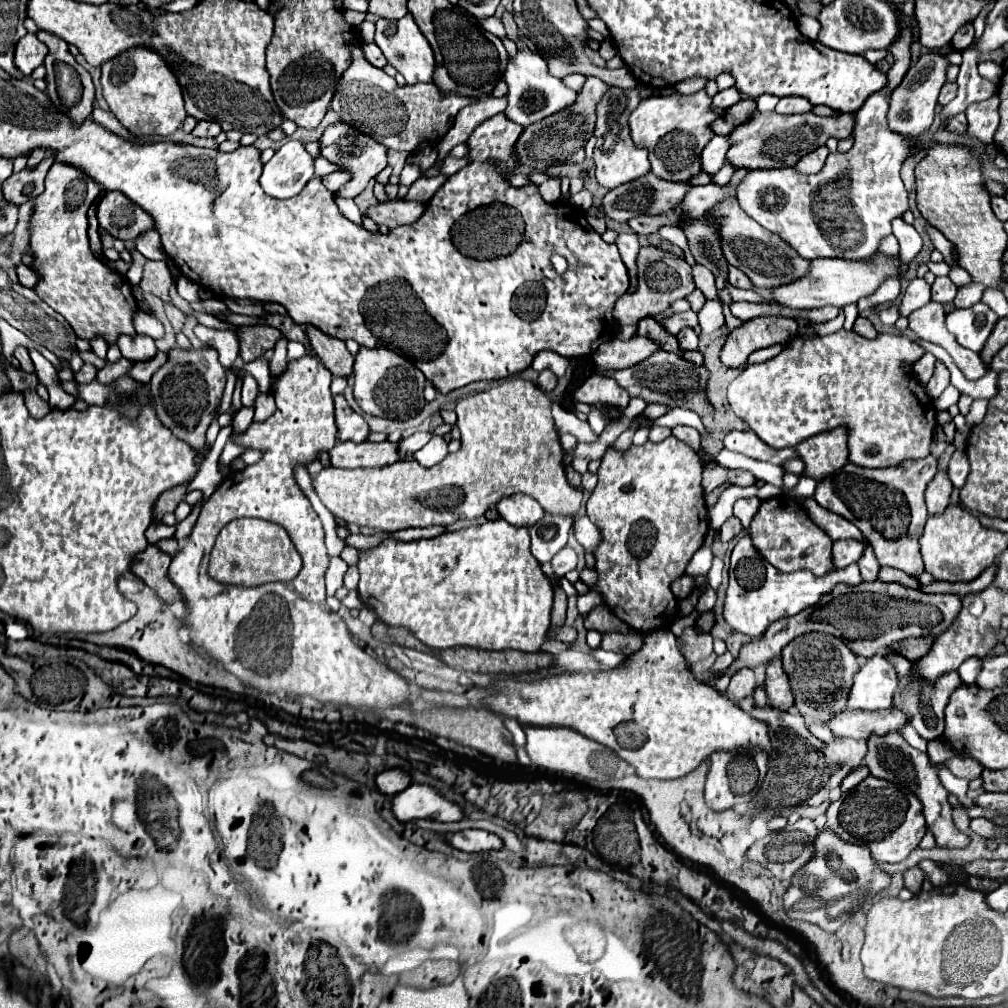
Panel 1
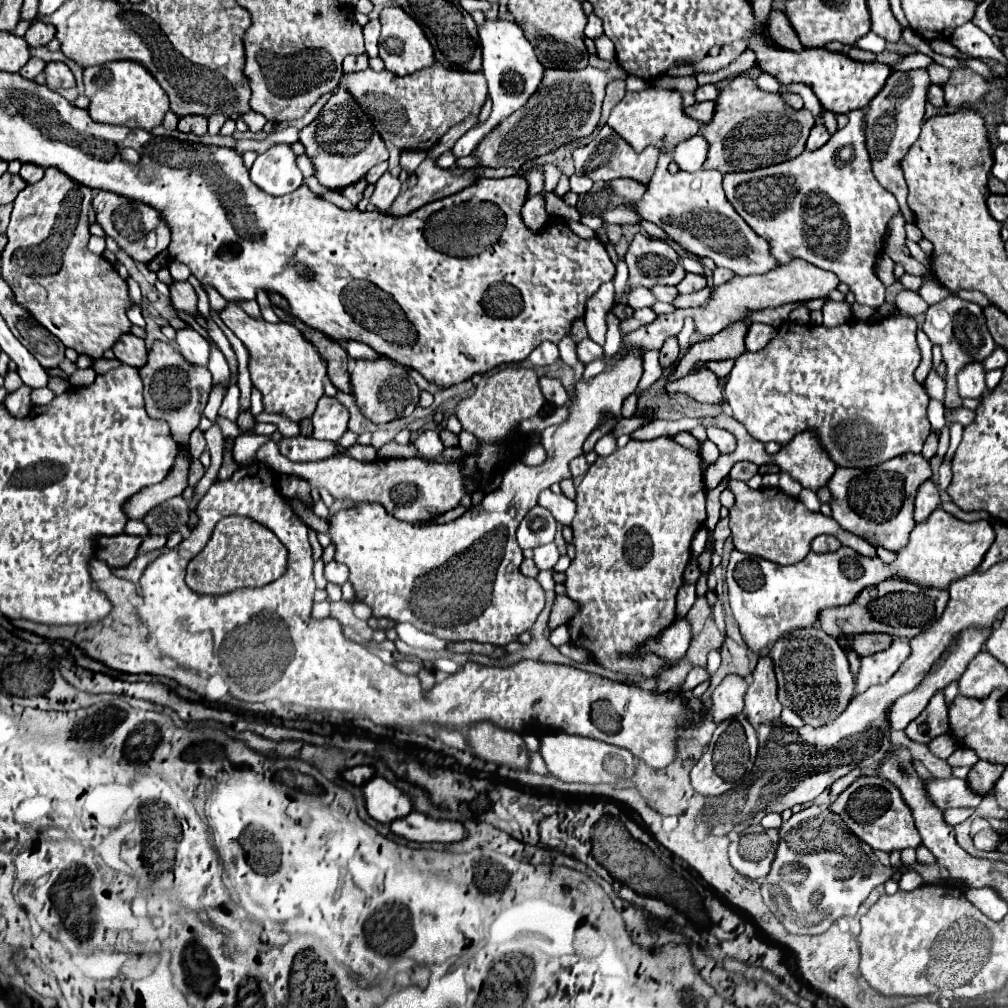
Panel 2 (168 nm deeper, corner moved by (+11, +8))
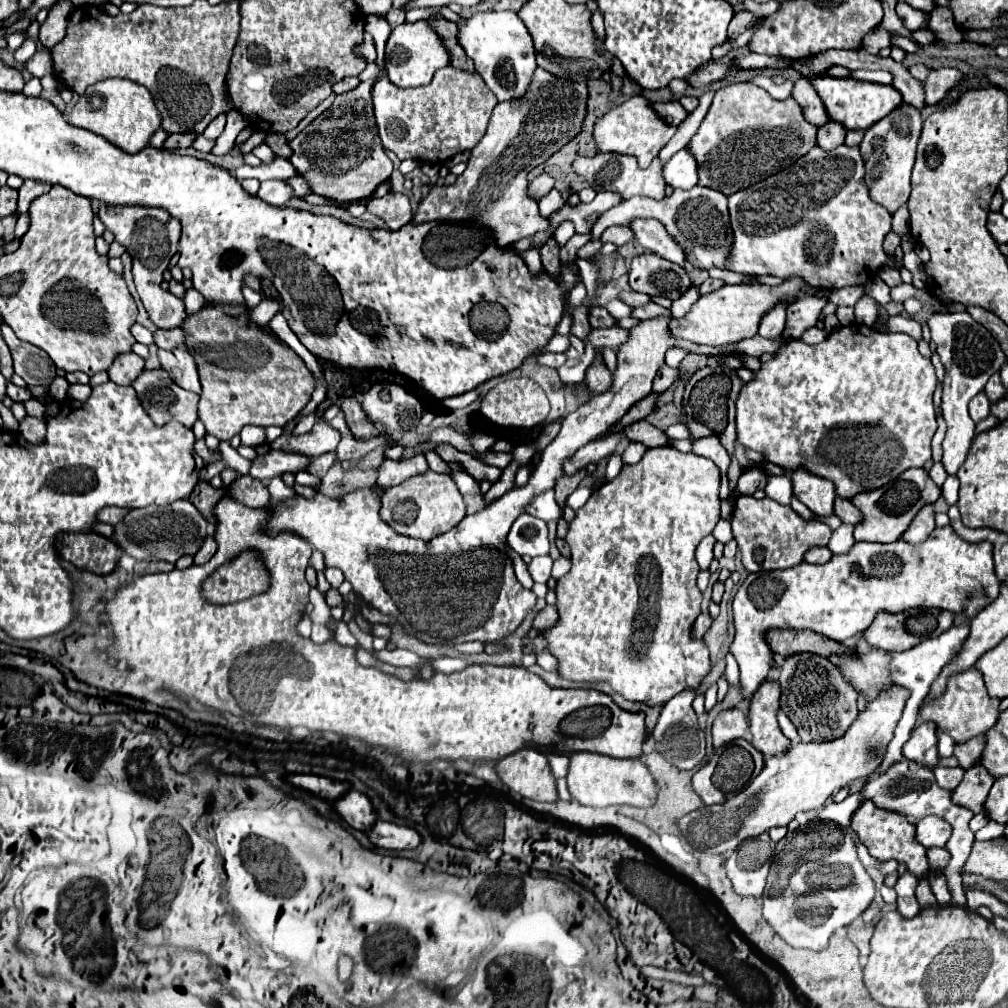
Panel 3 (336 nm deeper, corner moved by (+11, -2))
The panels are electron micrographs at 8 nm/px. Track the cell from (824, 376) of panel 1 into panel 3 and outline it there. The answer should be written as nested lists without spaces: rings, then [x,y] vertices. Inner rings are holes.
[[[852,324],[852,326],[838,328],[822,344],[816,344],[816,346],[808,346],[802,340],[786,340],[780,346],[780,350],[772,356],[772,360],[764,362],[760,366],[760,370],[754,370],[752,374],[754,374],[754,378],[740,388],[740,394],[736,400],[736,430],[738,430],[740,444],[744,444],[750,450],[762,452],[768,462],[782,466],[786,472],[792,472],[798,466],[804,466],[812,474],[832,480],[836,486],[836,494],[842,498],[852,498],[858,492],[880,488],[880,486],[888,484],[890,480],[898,478],[908,468],[922,468],[926,464],[926,460],[930,460],[930,456],[932,456],[930,442],[936,432],[932,394],[936,388],[936,374],[934,374],[932,362],[926,360],[918,352],[918,342],[914,338],[910,338],[908,334],[884,334],[884,332],[878,332],[876,328],[870,328],[870,326]]]

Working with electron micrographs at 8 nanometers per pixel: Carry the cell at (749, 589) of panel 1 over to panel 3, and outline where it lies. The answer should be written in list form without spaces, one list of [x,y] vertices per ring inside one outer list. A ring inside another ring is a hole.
[[[950,526],[934,528],[934,532],[922,544],[910,546],[908,542],[892,542],[892,544],[876,544],[876,542],[856,542],[854,550],[848,554],[832,556],[826,564],[808,564],[802,562],[790,570],[774,570],[764,574],[748,574],[734,596],[734,626],[736,636],[730,644],[730,654],[736,658],[740,666],[740,682],[744,688],[744,696],[752,698],[756,688],[768,676],[774,664],[774,652],[766,642],[766,634],[770,630],[812,630],[836,642],[844,642],[860,632],[864,632],[876,612],[902,612],[910,608],[944,608],[950,612],[966,610],[970,618],[974,618],[988,600],[998,596],[1000,580],[994,576],[992,562],[992,544],[990,542],[964,542]],[[886,554],[896,562],[896,566],[886,566]],[[772,586],[782,586],[782,592],[772,600]]]

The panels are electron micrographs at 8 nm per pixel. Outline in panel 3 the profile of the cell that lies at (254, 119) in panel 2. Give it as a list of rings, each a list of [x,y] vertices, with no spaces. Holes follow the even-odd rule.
[[[258,130],[258,132],[252,132],[252,136],[250,136],[244,144],[240,144],[238,148],[240,148],[240,152],[244,152],[244,154],[246,154],[246,152],[250,152],[254,146],[262,144],[262,142],[264,142],[264,138],[266,138],[266,134],[264,134],[264,132],[260,132],[260,130]]]

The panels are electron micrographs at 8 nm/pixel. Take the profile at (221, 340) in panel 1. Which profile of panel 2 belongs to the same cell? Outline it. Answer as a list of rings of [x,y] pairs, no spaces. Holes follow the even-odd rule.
[[[184,328],[184,330],[178,330],[176,332],[176,344],[178,344],[178,350],[182,354],[184,360],[188,360],[190,364],[196,364],[196,366],[206,366],[208,364],[208,340],[196,332],[194,328]]]

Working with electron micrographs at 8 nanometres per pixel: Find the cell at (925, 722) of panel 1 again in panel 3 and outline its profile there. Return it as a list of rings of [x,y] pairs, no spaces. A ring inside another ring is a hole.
[[[922,722],[918,724],[910,740],[904,744],[902,754],[906,760],[914,760],[920,764],[936,766],[938,764],[938,736],[936,736],[936,724],[934,722]]]

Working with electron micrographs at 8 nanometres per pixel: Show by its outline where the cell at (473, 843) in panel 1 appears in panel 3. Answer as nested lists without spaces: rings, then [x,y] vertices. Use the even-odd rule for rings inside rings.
[[[376,822],[368,832],[370,840],[386,850],[414,850],[422,844],[422,836],[410,826],[398,826],[394,822]]]

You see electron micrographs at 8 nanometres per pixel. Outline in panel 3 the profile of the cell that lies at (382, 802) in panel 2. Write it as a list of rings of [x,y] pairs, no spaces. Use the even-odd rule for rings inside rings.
[[[350,790],[348,794],[344,794],[336,804],[334,810],[356,830],[370,830],[376,820],[378,820],[378,812],[374,810],[370,798],[358,790]]]

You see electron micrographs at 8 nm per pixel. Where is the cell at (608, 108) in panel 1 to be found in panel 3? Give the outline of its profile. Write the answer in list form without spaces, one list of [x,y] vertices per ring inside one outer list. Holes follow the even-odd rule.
[[[596,154],[592,158],[576,156],[572,162],[572,168],[576,174],[584,176],[584,182],[590,184],[596,192],[614,190],[614,192],[620,192],[624,198],[632,198],[632,196],[648,196],[654,200],[664,198],[664,178],[660,174],[662,170],[660,158],[654,158],[652,164],[646,170],[642,170],[636,164],[636,158],[626,154]]]

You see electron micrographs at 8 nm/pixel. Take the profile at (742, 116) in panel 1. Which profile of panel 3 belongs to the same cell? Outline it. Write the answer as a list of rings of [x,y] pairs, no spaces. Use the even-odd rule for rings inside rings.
[[[672,100],[672,102],[666,102],[666,104],[654,102],[654,110],[672,126],[678,126],[688,118],[688,112],[680,106],[678,100]]]

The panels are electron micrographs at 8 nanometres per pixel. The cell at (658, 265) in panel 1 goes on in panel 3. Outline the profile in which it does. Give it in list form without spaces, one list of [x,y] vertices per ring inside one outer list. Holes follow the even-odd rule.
[[[640,254],[630,264],[630,288],[650,296],[680,298],[692,284],[688,272],[658,254]]]

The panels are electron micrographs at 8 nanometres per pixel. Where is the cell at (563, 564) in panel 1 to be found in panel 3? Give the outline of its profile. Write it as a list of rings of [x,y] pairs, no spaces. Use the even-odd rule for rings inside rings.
[[[536,556],[536,558],[532,558],[528,570],[530,570],[534,582],[548,582],[550,570],[552,570],[552,558],[550,556]]]

